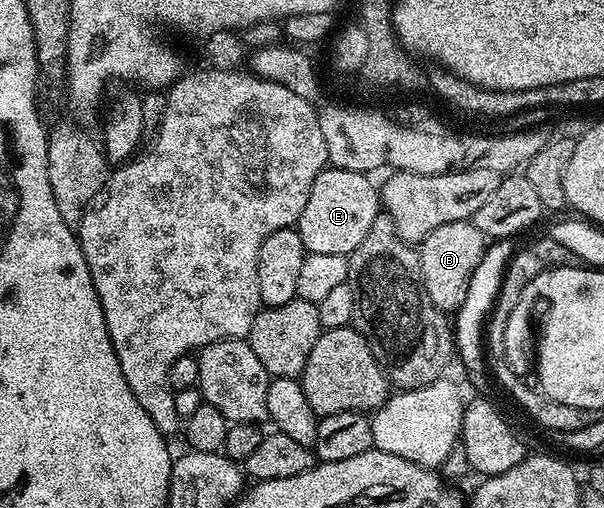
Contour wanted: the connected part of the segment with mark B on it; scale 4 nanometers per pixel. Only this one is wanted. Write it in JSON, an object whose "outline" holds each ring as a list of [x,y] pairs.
{"outline":[[[472,220],[446,222],[438,230],[430,230],[425,240],[419,241],[420,277],[430,302],[445,314],[452,314],[462,306],[470,285],[471,275],[477,269],[486,249],[486,238]]]}

